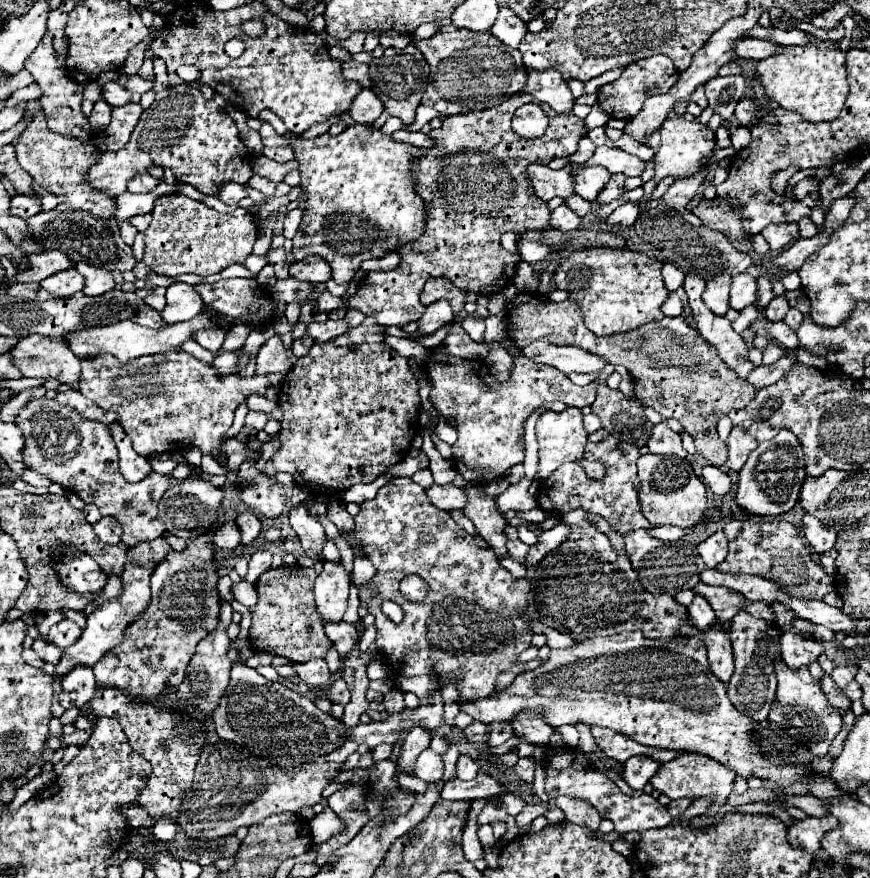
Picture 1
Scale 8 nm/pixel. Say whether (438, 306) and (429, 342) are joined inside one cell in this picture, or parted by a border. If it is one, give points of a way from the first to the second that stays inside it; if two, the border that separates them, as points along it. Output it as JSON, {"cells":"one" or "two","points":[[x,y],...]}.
{"cells":"two","points":[[426,335],[435,333],[435,331],[438,331],[441,327],[443,327],[443,325],[449,324],[450,322],[455,322]]}

